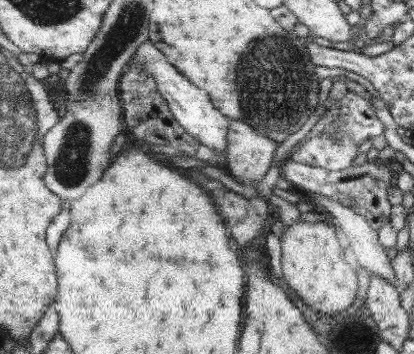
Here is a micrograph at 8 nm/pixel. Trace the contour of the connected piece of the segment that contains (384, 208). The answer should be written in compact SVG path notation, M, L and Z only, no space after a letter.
M286 159L279 165L281 177L293 186L299 186L305 193L315 193L337 201L341 206L350 208L356 215L366 220L367 226L378 232L390 221L390 204L387 201L387 187L393 185L391 170L378 159L364 162L361 166L350 166L329 172L317 166L308 166Z

